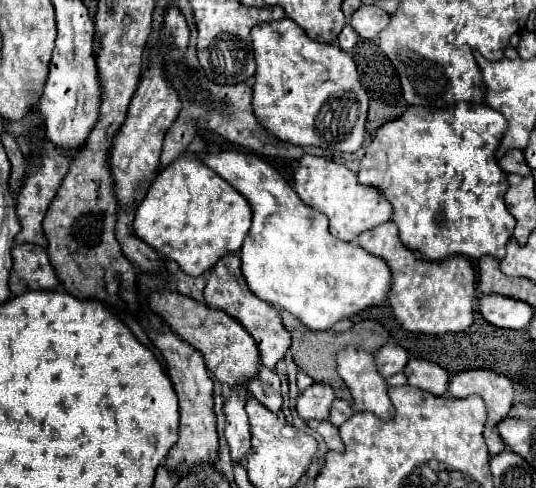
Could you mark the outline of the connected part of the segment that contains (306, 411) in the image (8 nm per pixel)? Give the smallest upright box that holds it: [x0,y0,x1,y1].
[297,384,335,422]

